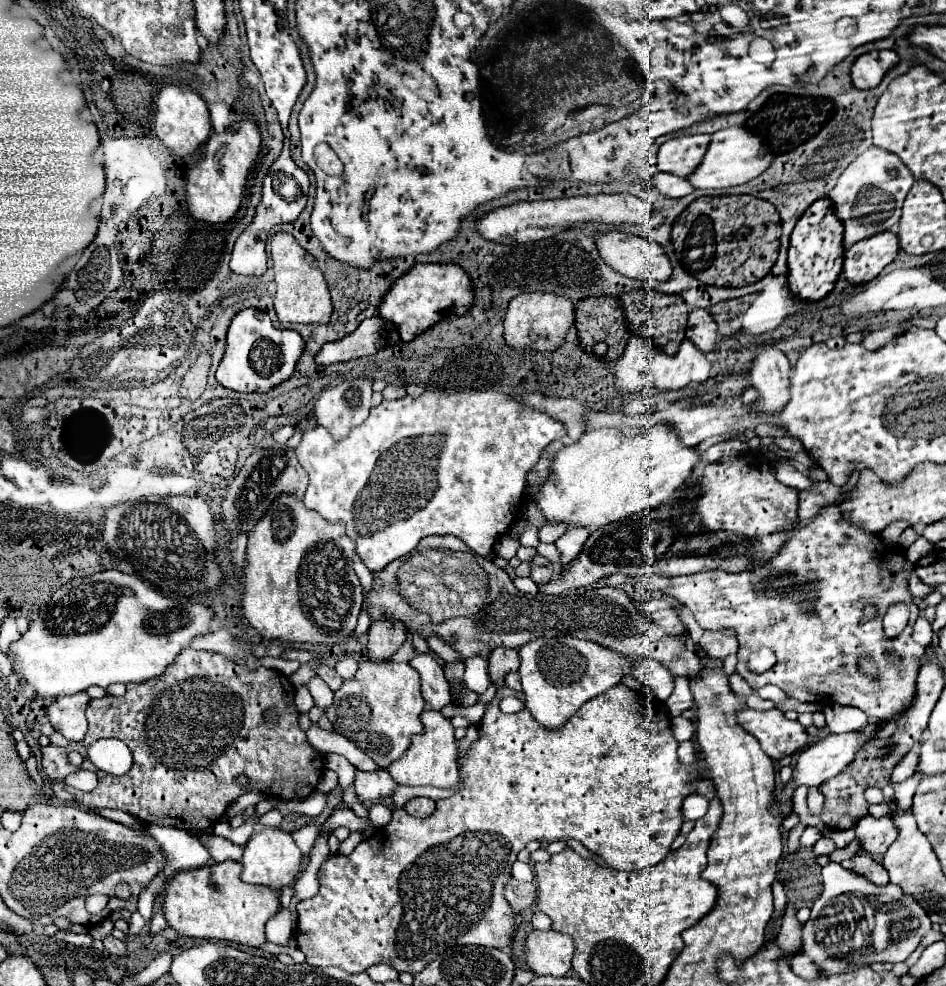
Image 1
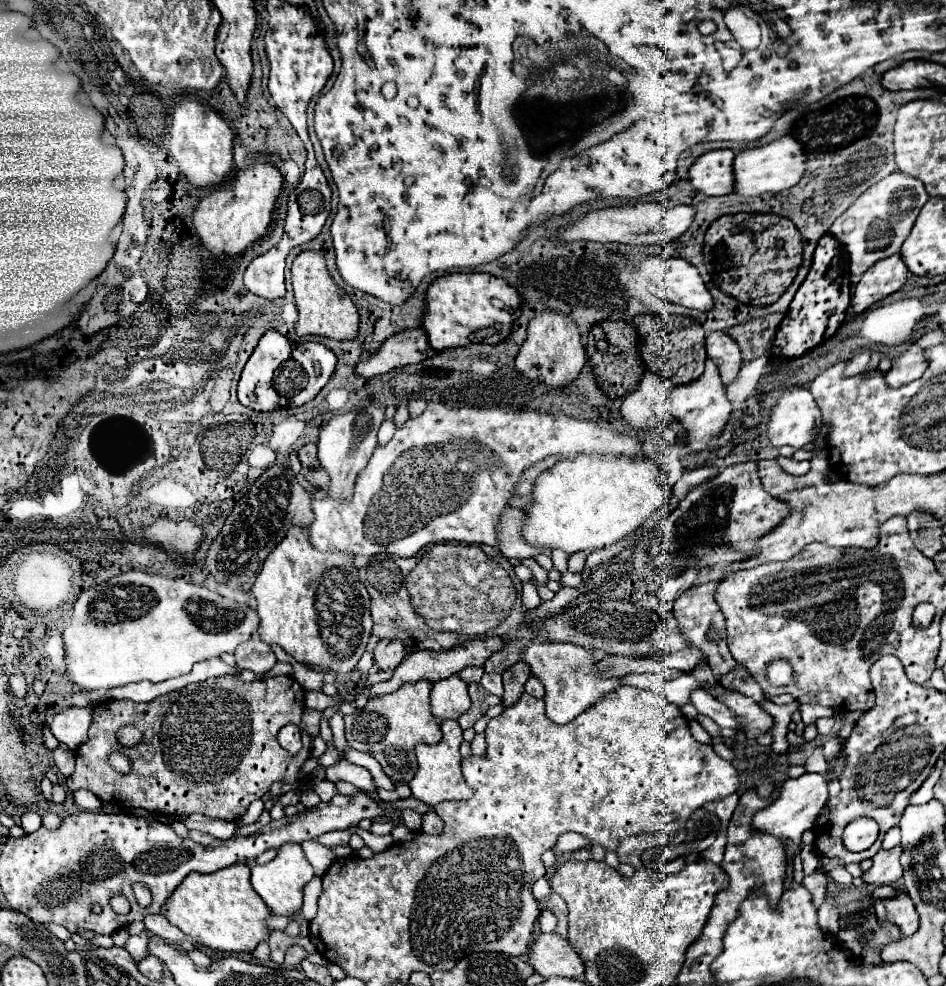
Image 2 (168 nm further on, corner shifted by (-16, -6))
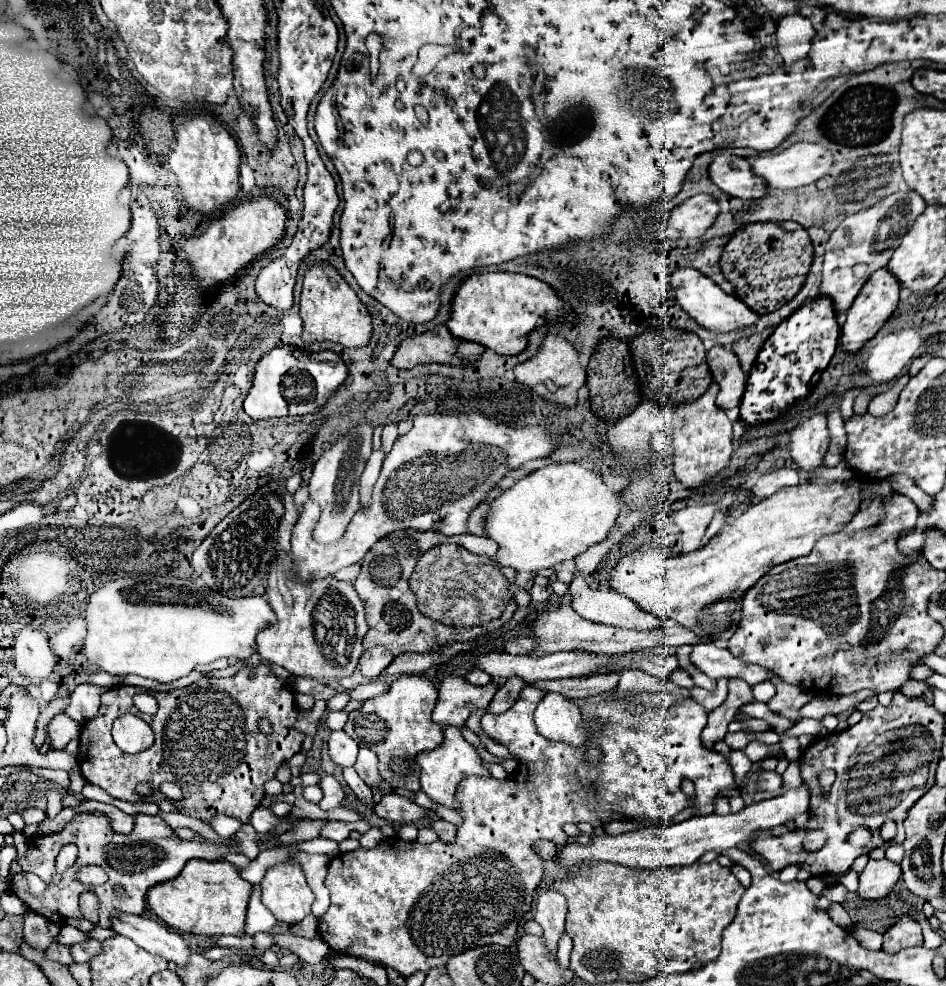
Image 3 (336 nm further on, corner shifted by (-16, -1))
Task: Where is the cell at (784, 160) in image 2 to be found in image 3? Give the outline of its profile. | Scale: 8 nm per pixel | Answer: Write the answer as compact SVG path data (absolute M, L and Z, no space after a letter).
M798 142L780 152L774 152L774 154L762 152L758 156L750 156L748 162L752 166L752 172L766 180L768 188L798 188L798 186L812 184L818 178L822 178L824 174L828 174L830 166L832 166L832 154L828 154L828 150L824 150L824 146Z

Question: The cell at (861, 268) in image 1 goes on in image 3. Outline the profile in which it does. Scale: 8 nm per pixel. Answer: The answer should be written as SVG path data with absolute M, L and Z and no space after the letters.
M880 268L868 278L868 282L862 286L860 294L856 296L852 308L846 314L846 322L842 326L844 350L858 352L864 346L864 342L868 342L882 328L882 324L894 314L898 306L898 294L900 294L900 282L888 268Z

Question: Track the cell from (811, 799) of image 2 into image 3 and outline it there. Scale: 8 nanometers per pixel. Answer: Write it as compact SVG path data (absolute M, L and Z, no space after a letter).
M802 782L800 788L786 790L776 798L752 802L738 814L692 816L684 822L670 824L670 826L646 826L618 836L608 836L608 834L594 836L590 846L580 846L572 842L558 852L558 862L564 868L588 860L606 860L606 862L616 862L622 866L642 868L642 870L660 868L660 866L690 866L706 852L724 852L728 848L734 848L736 844L750 840L752 834L782 826L788 820L794 820L798 814L804 814L808 810L810 810L810 790L808 784Z

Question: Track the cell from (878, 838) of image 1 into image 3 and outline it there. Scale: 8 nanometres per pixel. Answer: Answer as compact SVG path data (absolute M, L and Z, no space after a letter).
M882 858L882 860L870 860L866 868L860 872L860 886L858 894L866 900L876 900L892 892L894 884L900 880L902 870L900 864Z

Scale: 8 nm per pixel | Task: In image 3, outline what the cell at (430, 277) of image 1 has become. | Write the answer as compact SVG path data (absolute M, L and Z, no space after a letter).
M482 272L460 282L452 296L452 312L446 328L454 338L470 340L498 354L520 354L526 348L526 334L536 326L558 320L566 312L564 302L544 282L512 272Z

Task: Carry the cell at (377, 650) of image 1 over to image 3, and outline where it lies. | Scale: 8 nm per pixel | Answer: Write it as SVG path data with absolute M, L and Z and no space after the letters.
M374 646L374 648L364 650L364 654L360 656L358 670L362 672L362 676L374 680L382 674L384 668L390 666L392 660L394 660L394 654L386 646Z

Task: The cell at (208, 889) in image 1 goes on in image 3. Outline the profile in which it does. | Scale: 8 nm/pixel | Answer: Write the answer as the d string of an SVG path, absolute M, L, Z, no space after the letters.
M192 860L184 870L164 886L154 886L148 892L148 906L162 918L168 926L198 934L198 936L246 936L246 908L254 886L240 876L240 870L226 862L202 862Z

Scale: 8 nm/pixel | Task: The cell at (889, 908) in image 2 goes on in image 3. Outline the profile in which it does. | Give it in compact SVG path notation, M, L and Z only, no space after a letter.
M898 916L896 922L884 932L884 950L894 954L906 946L922 946L922 930L910 916Z

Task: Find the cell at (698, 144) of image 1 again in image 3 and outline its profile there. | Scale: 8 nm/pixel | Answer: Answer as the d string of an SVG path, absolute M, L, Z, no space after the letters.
M716 154L708 168L708 176L722 192L742 200L760 198L766 194L764 180L756 178L756 174L750 170L748 160L740 156Z

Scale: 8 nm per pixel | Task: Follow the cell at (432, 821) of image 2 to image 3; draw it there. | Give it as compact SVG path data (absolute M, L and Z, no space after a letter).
M430 820L430 828L440 836L442 842L452 842L452 838L456 838L456 826L446 822L446 820Z

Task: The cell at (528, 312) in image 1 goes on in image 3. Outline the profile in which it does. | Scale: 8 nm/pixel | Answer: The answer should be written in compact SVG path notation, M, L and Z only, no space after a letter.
M546 334L536 356L532 356L530 360L526 360L522 364L516 364L514 374L516 374L518 382L530 386L542 398L548 398L550 402L564 404L564 406L576 404L576 394L578 394L580 386L584 386L584 382L586 382L586 370L578 362L578 352L576 352L574 344L570 344L568 340L564 340L558 334Z

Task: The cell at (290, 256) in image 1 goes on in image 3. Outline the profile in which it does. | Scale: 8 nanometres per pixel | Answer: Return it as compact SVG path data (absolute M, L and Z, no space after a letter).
M314 262L306 270L300 294L300 316L304 320L304 342L330 340L346 348L358 348L366 346L372 334L372 322L366 306L362 306L356 292L346 284L338 270L330 266L330 262Z

